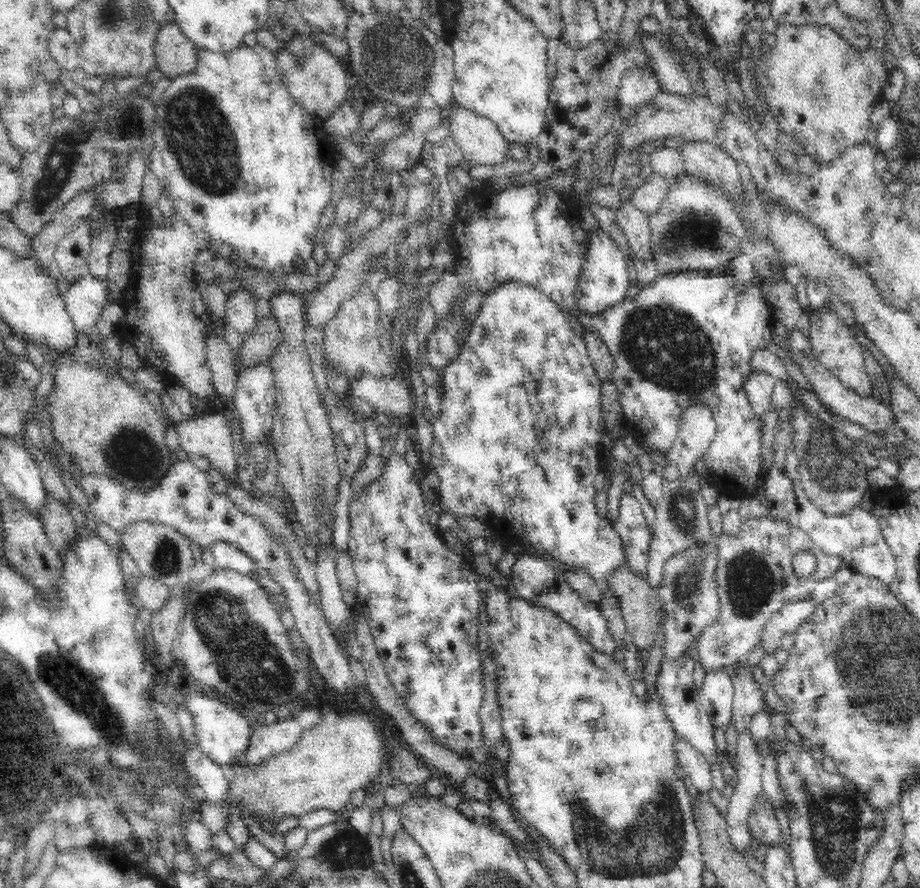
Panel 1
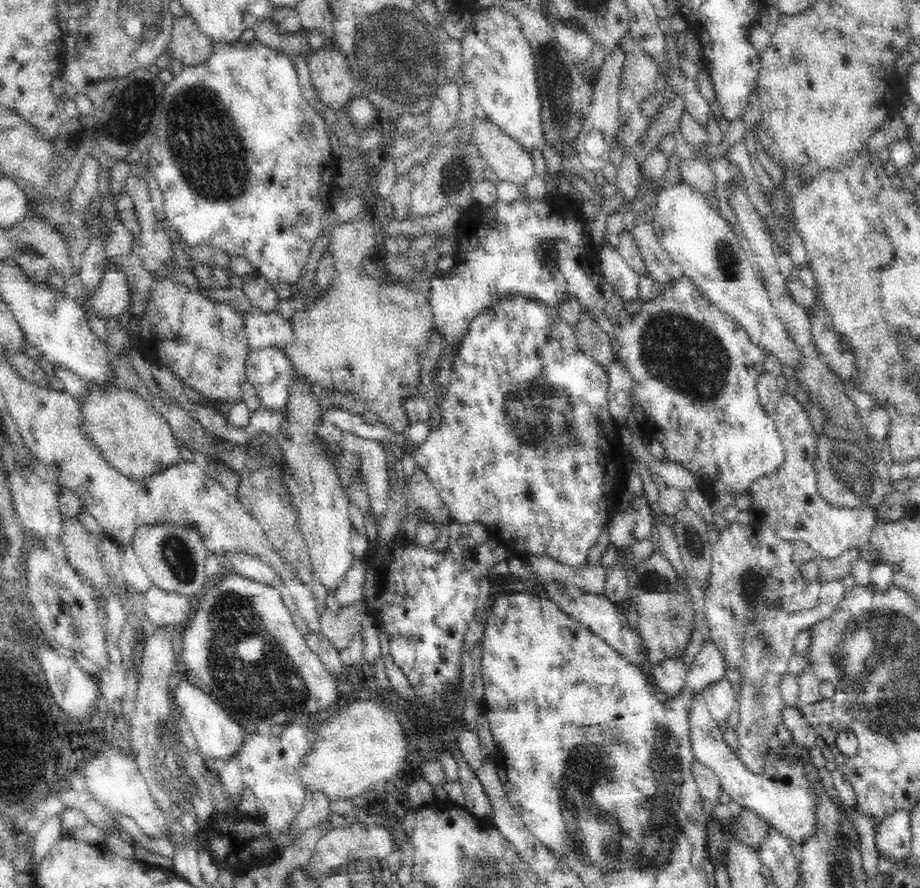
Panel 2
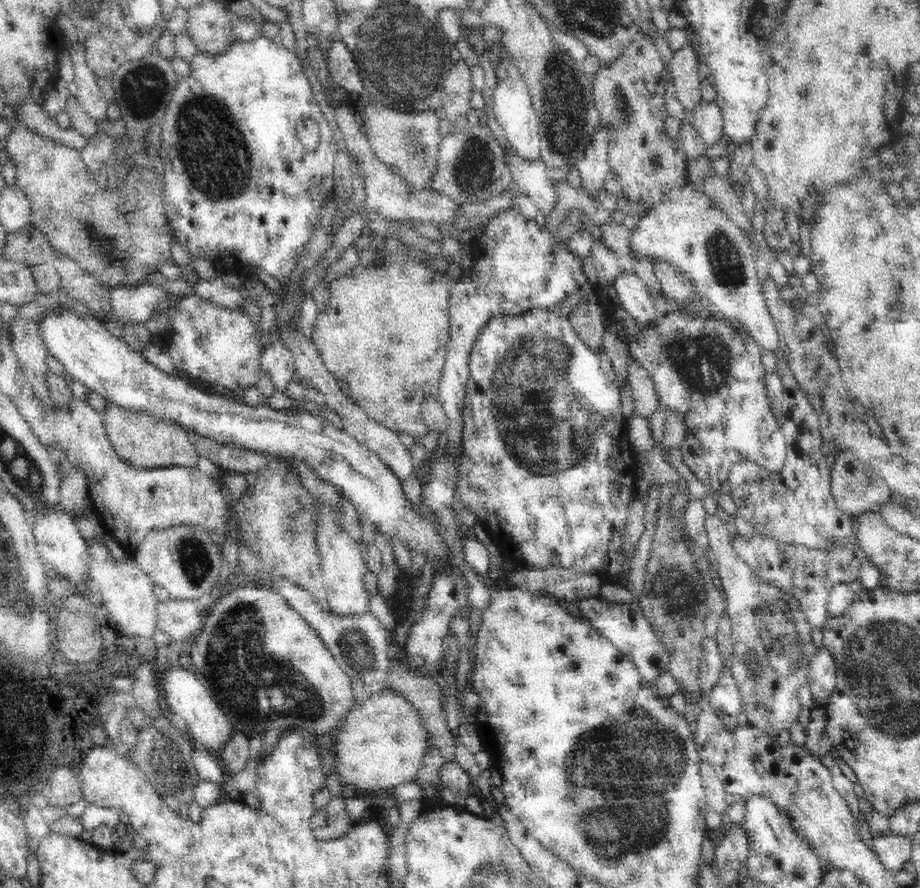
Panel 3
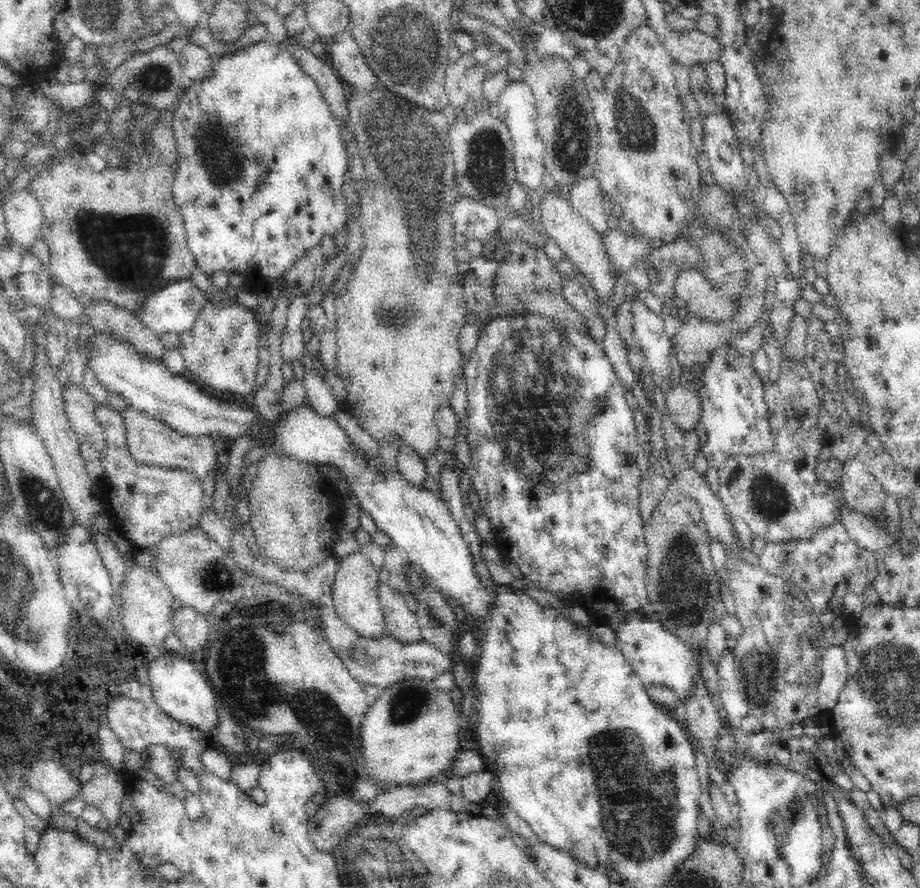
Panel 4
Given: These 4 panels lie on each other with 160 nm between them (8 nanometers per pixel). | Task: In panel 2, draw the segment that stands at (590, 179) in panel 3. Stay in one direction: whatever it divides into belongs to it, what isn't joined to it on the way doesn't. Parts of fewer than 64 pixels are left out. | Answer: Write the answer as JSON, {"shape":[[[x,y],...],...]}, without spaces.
{"shape":[[[619,48],[611,54],[607,54],[602,68],[600,68],[597,79],[594,83],[594,102],[586,113],[585,121],[582,124],[576,146],[576,154],[583,166],[583,172],[594,172],[598,174],[605,164],[610,160],[612,145],[615,144],[615,136],[619,128],[619,82],[622,65],[625,60],[626,50]]]}

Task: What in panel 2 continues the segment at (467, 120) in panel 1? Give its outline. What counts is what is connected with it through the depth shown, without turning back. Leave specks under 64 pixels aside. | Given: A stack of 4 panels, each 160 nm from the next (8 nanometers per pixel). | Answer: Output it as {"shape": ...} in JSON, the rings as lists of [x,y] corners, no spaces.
{"shape":[[[474,116],[472,120],[474,124],[474,143],[476,143],[476,147],[480,149],[482,155],[484,155],[486,163],[497,174],[499,180],[509,180],[512,184],[520,186],[520,188],[526,186],[537,173],[531,153],[524,150],[518,141],[510,138],[508,134],[504,134],[504,131],[489,119],[482,118],[480,120]]]}

